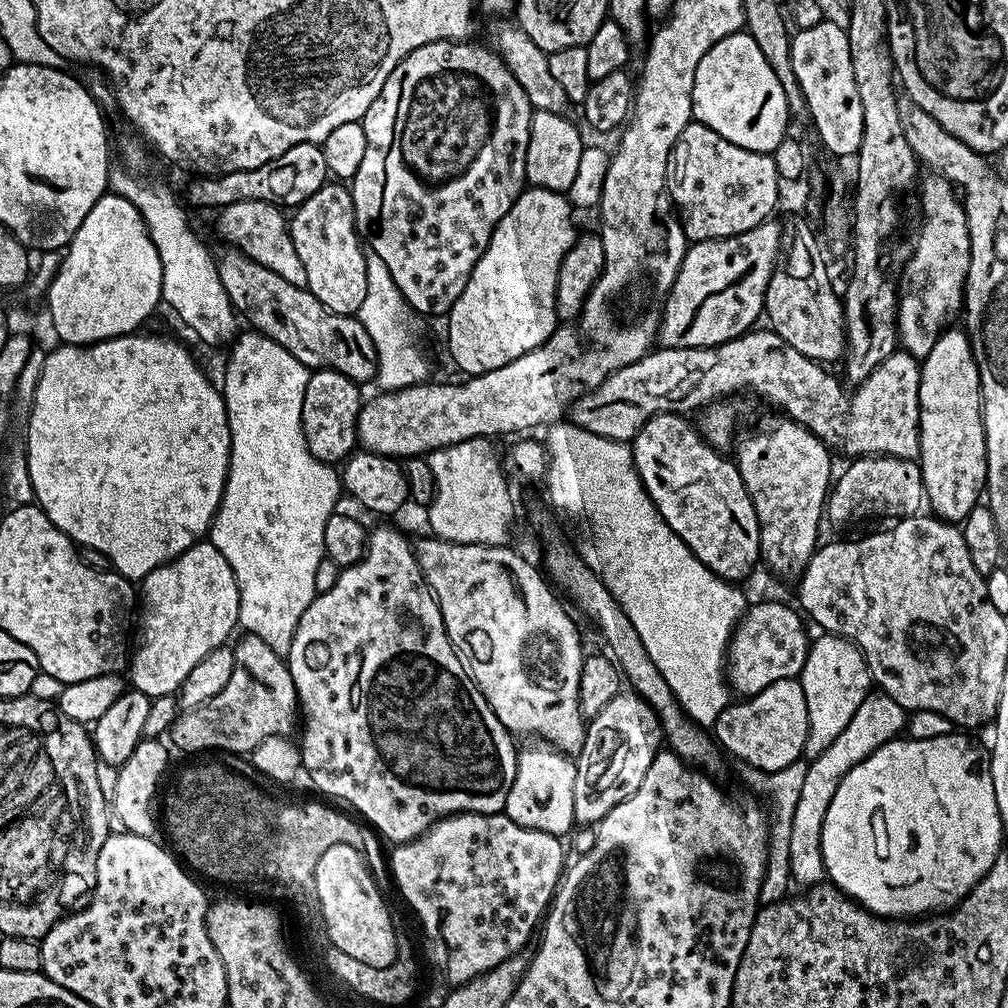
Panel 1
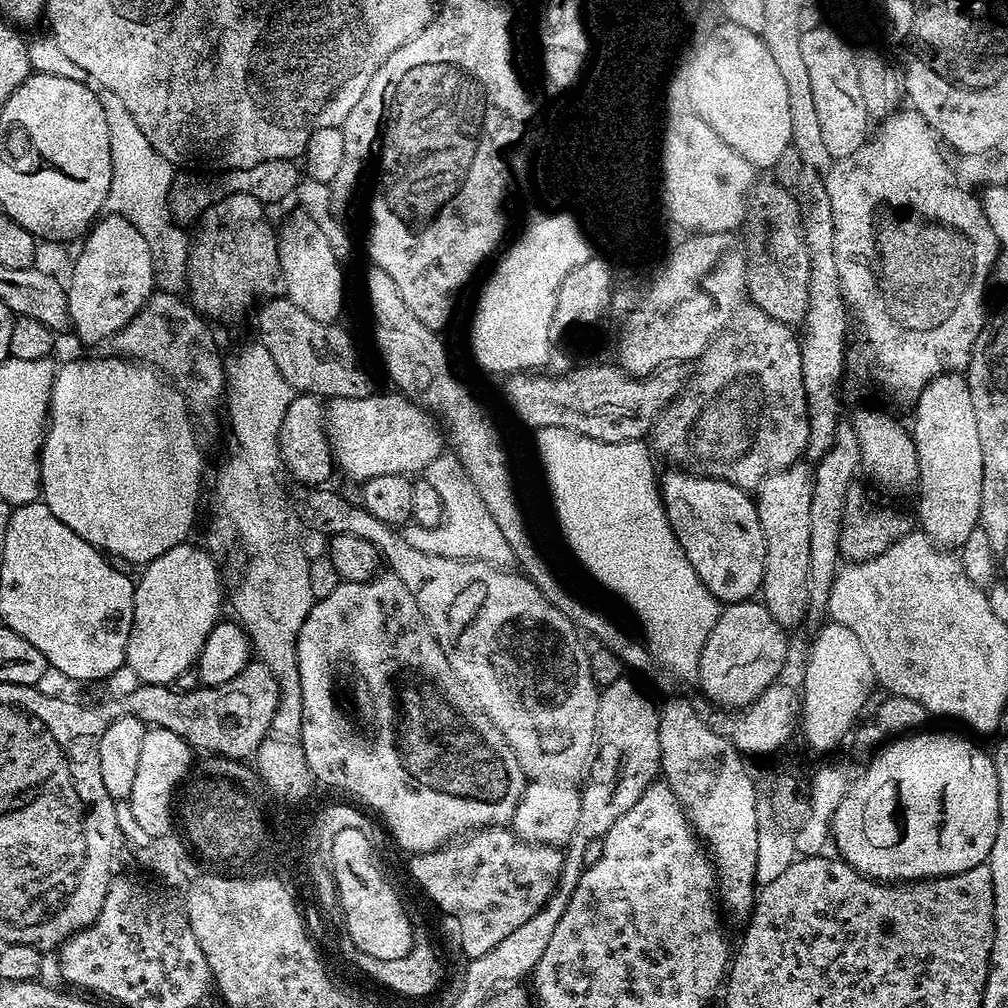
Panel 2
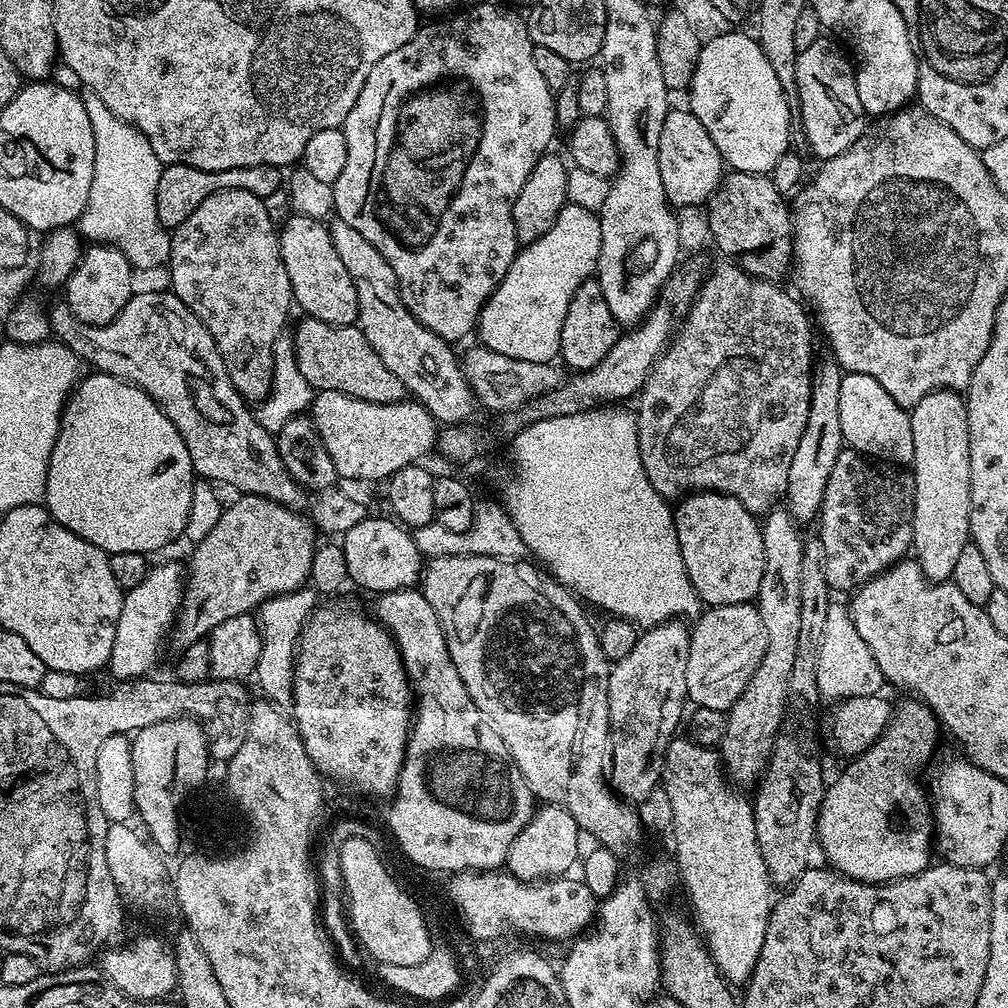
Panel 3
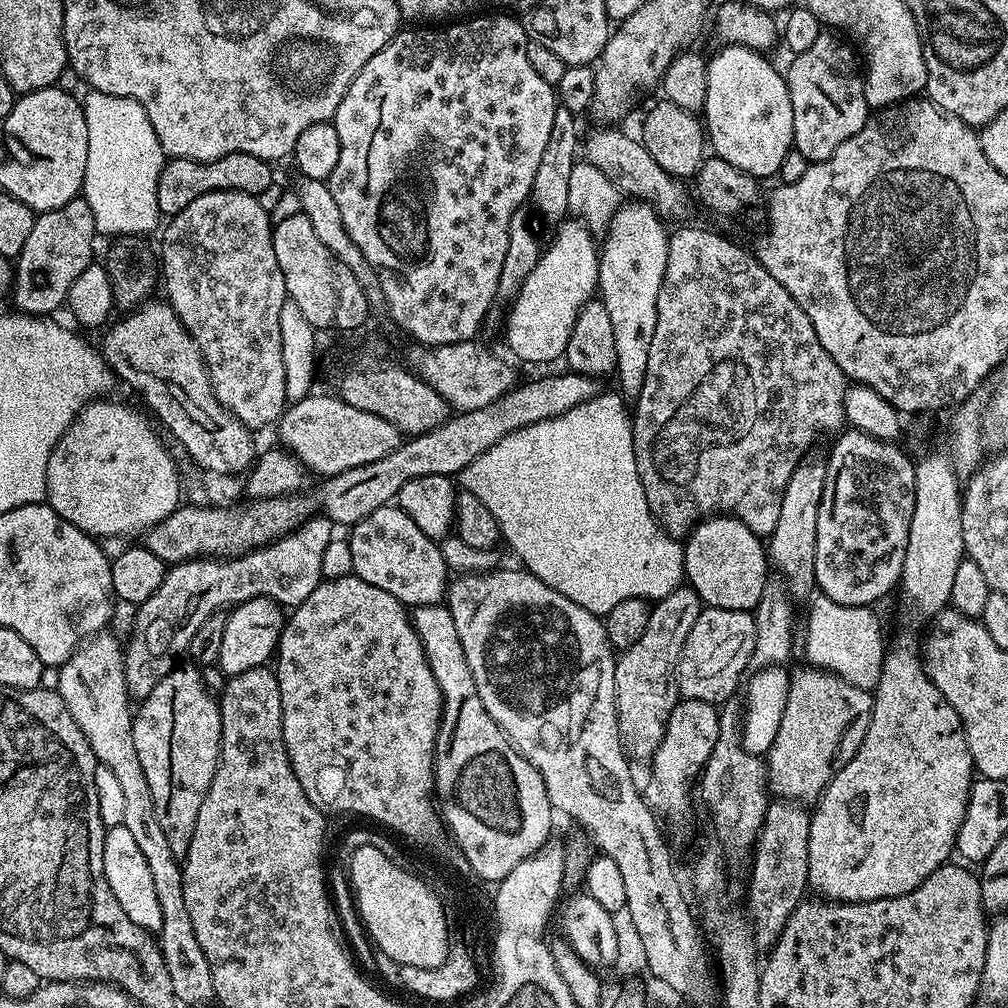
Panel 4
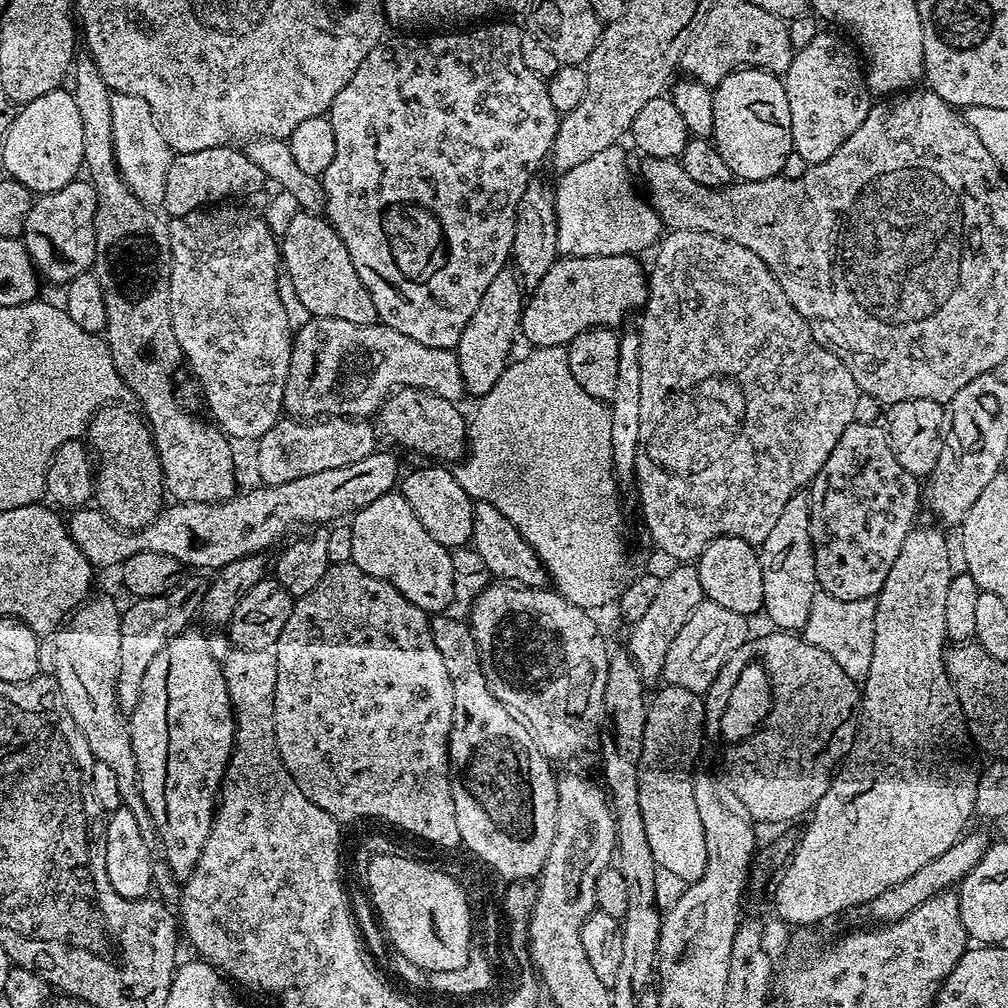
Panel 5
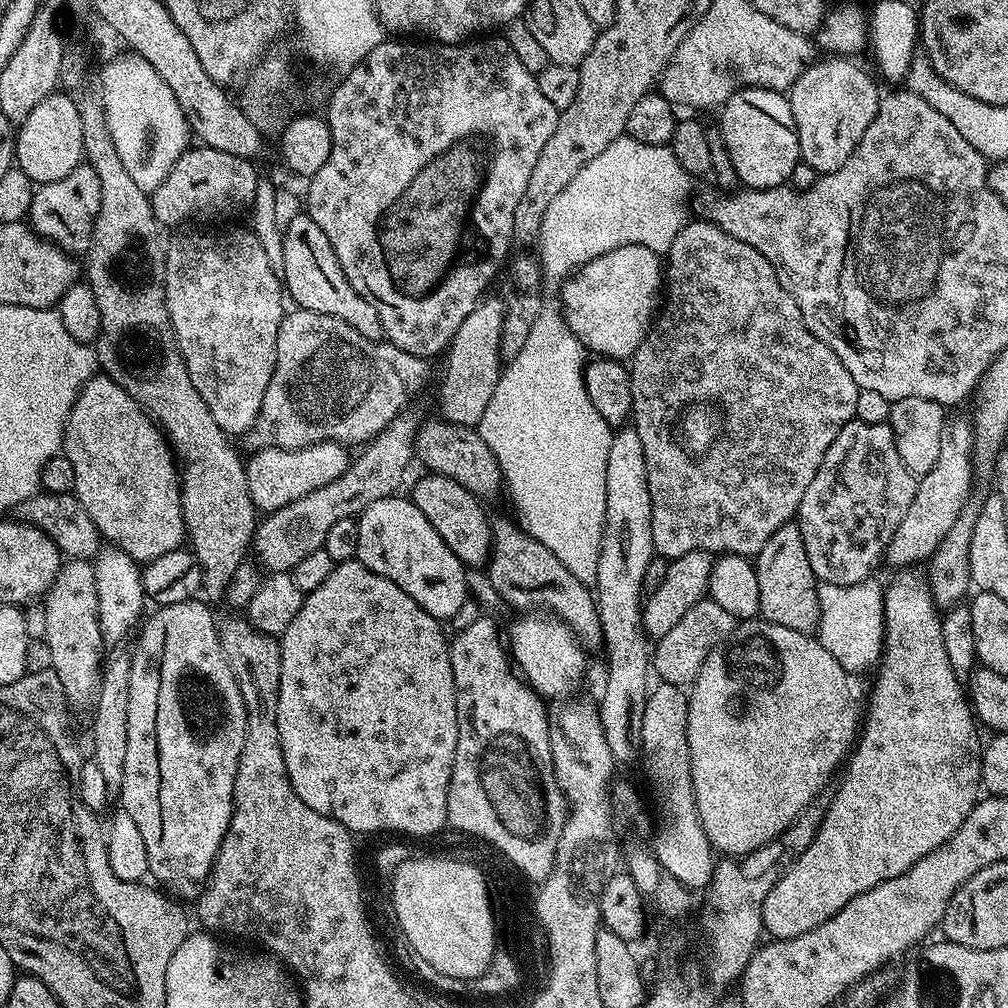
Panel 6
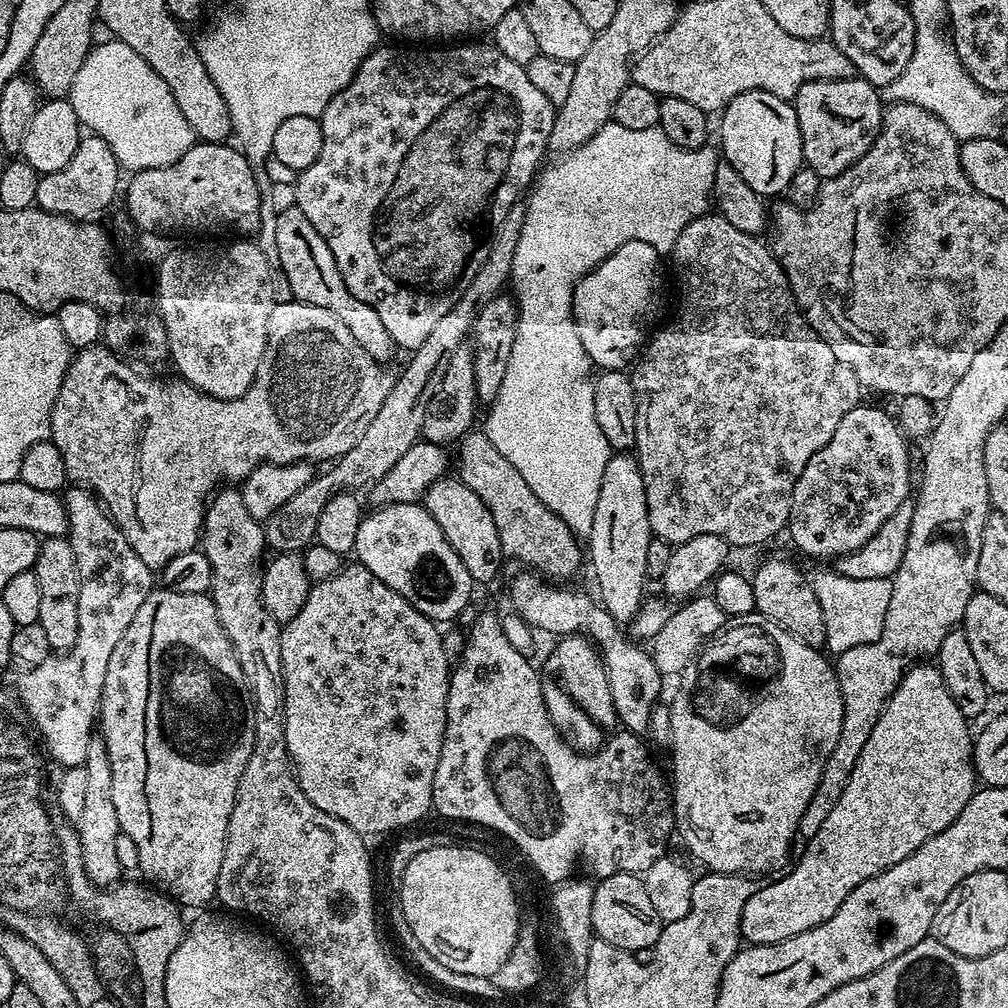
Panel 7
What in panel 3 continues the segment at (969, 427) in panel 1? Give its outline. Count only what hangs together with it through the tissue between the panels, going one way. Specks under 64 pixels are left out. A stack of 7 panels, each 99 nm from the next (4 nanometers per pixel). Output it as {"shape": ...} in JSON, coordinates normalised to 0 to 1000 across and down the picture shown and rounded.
{"shape":[[[934,387],[919,391],[903,410],[907,431],[903,472],[909,478],[904,547],[919,574],[937,577],[943,572],[950,550],[962,539],[960,402],[951,388]]]}

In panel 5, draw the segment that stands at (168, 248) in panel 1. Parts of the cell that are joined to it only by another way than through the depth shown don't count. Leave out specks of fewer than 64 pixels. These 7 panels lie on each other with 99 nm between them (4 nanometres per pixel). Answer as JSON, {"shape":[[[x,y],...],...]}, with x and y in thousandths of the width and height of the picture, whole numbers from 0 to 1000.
{"shape":[[[116,91],[111,95],[111,136],[115,160],[129,188],[143,202],[162,203],[165,173],[173,152],[165,141],[151,106],[140,95],[131,95],[127,91]]]}

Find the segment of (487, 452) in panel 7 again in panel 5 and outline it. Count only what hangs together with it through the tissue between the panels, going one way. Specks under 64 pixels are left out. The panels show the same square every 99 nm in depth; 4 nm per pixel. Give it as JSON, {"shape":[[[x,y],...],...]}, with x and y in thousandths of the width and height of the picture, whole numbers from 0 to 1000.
{"shape":[[[396,385],[382,397],[375,410],[376,424],[389,437],[401,444],[426,452],[429,458],[455,458],[461,455],[466,444],[466,421],[460,418],[458,410],[447,397],[420,389],[414,385]]]}

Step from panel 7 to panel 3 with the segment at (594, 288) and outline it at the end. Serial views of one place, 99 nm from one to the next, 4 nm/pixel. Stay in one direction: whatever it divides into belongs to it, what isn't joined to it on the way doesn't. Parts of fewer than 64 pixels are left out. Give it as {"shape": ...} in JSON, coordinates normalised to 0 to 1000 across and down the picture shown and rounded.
{"shape":[[[566,200],[561,202],[542,232],[513,249],[506,268],[480,301],[474,318],[475,340],[522,359],[551,358],[556,351],[558,321],[562,319],[562,308],[565,308],[565,296],[577,280],[588,277],[596,244],[594,213]]]}

